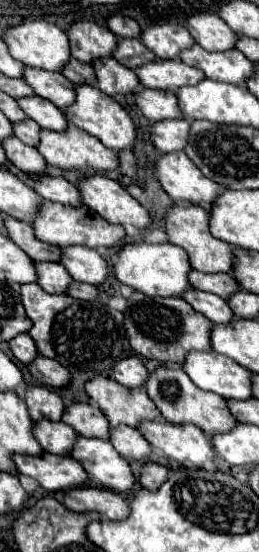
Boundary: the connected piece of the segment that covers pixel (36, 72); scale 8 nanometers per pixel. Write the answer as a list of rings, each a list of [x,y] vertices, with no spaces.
[[[26,67],[24,81],[36,91],[36,95],[46,97],[60,109],[70,107],[74,103],[76,87],[72,81],[66,81],[66,77],[62,77],[62,73],[50,73],[50,71]]]

